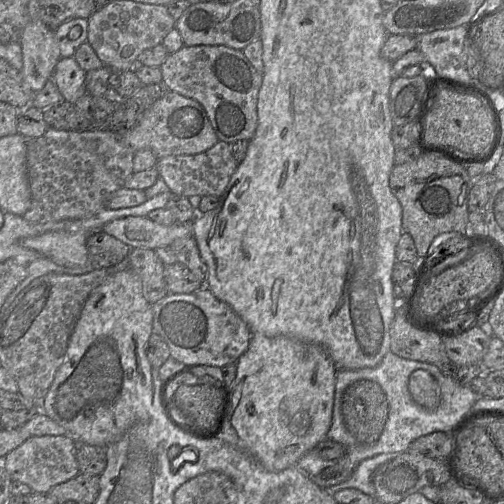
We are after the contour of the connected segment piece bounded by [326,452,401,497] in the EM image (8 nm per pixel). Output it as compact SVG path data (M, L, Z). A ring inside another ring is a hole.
M382 453L371 458L361 461L355 468L353 474L345 481L326 488L326 491L333 495L333 493L347 488L358 489L361 492L375 497L375 486L372 482L372 474L374 470L381 464L397 457L401 453Z

